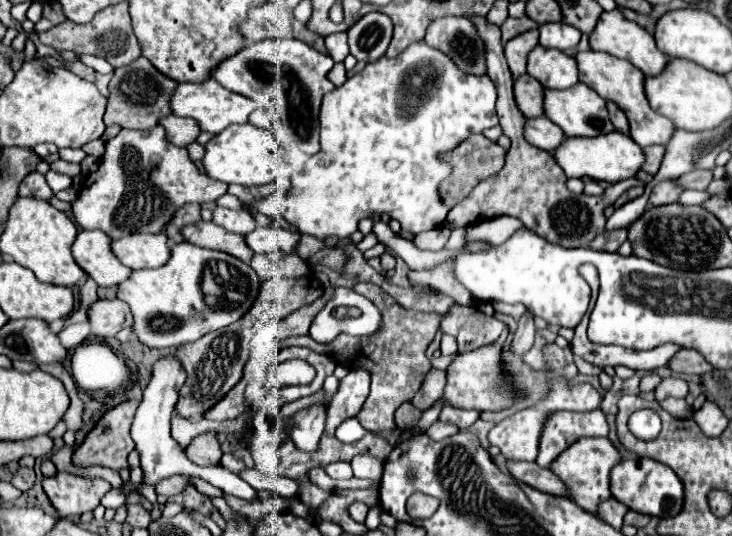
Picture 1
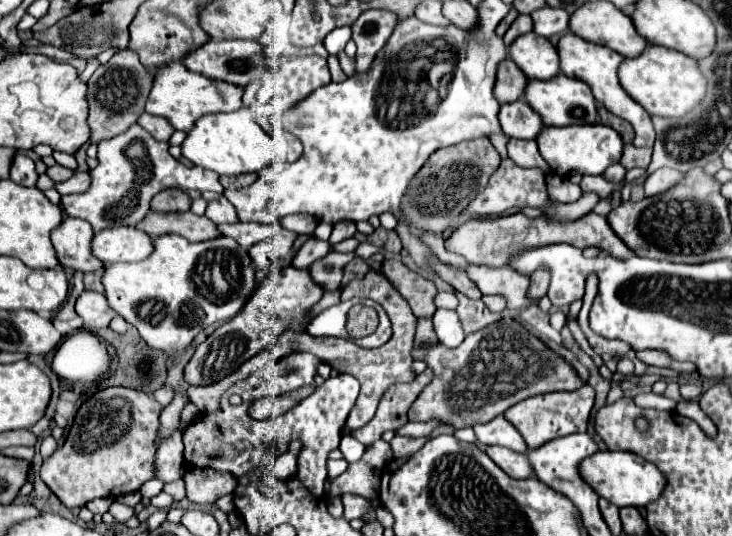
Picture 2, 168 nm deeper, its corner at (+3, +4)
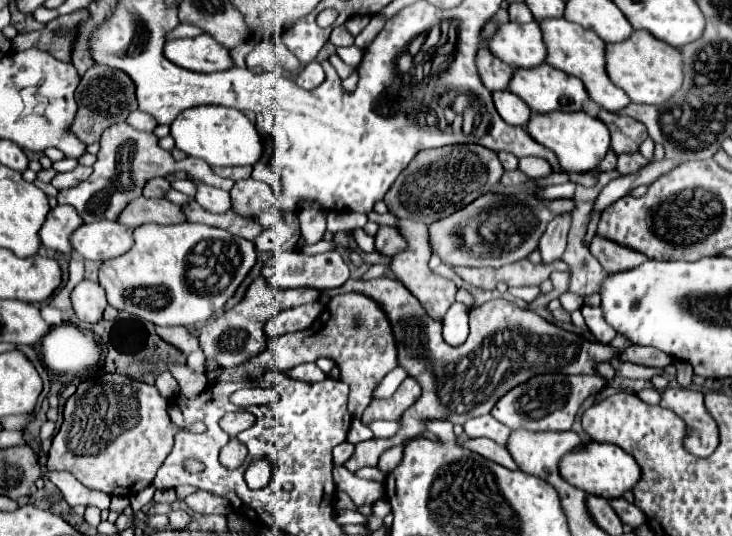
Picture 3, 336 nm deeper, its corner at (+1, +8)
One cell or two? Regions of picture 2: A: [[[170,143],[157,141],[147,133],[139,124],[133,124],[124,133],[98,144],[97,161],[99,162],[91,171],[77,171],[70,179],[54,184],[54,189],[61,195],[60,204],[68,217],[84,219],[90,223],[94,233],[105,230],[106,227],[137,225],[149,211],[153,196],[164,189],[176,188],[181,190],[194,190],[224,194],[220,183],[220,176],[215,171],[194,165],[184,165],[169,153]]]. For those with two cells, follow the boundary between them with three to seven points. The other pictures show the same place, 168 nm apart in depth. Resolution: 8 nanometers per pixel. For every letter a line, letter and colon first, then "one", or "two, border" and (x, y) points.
A: two, border (90, 171), (90, 185), (86, 190), (78, 193), (67, 193), (61, 196)

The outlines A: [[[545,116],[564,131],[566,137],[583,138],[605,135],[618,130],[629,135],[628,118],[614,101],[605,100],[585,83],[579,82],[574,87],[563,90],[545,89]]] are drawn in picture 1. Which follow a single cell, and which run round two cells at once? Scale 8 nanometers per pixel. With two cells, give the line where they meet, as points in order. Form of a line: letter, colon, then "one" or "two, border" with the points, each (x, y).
A: two, border (607, 100), (607, 113), (616, 129)

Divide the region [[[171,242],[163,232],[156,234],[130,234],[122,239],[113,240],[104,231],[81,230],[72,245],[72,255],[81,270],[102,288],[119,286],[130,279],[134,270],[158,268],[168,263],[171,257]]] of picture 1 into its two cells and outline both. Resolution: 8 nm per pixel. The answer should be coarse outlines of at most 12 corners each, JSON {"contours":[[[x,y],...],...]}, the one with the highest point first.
{"contours":[[[81,230],[76,263],[102,288],[134,273],[104,231]],[[163,232],[130,234],[112,251],[133,270],[158,268],[171,257]]]}

